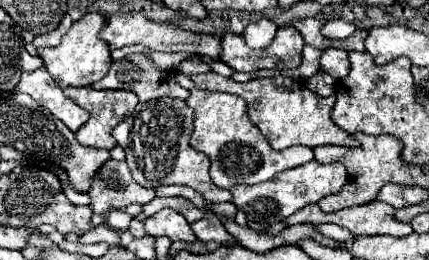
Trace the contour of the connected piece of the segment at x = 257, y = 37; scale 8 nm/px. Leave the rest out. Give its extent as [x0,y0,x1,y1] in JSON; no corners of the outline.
[244,17,274,49]

